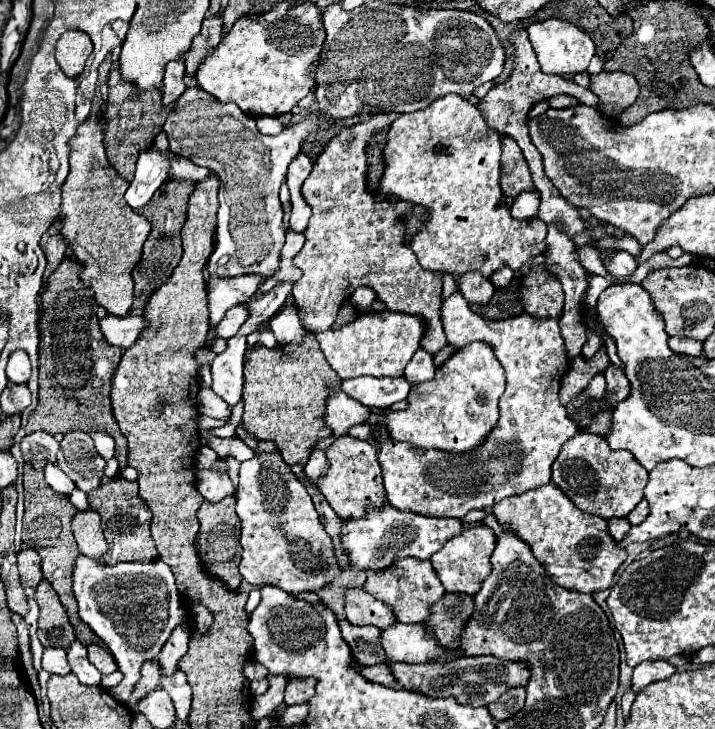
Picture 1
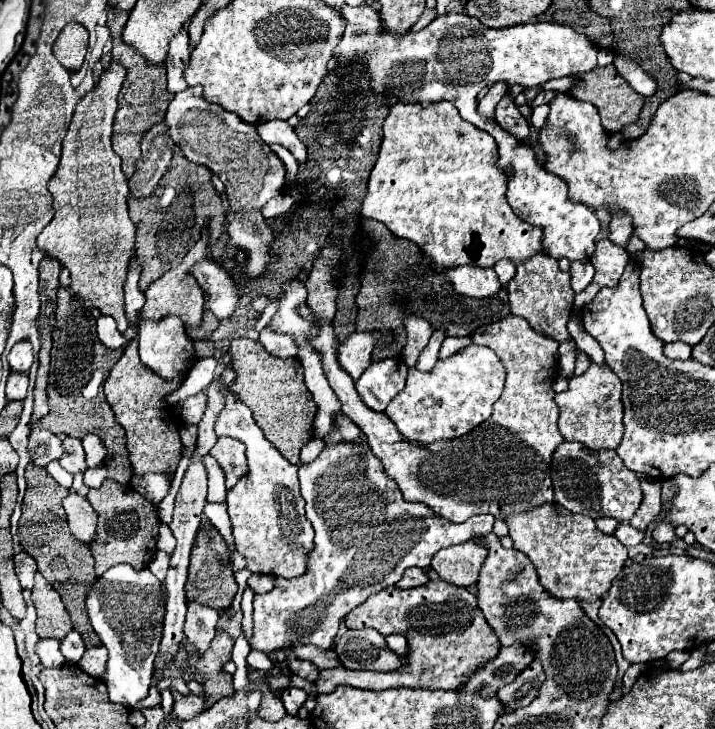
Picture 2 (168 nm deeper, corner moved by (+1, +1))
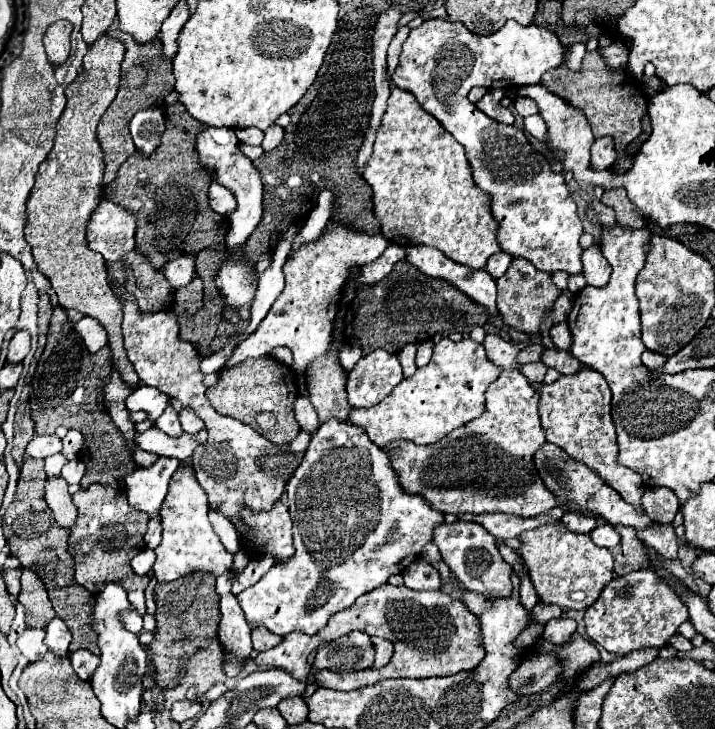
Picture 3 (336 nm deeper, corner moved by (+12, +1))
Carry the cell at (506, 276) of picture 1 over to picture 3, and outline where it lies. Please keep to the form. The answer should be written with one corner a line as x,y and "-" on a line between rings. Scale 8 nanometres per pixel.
500,251
500,253
496,253
496,255
492,255
492,257
488,259
486,271
488,271
494,279
498,279
498,277
502,277
502,275
506,273
510,261
512,261
512,257
510,257
508,253
502,253
502,251

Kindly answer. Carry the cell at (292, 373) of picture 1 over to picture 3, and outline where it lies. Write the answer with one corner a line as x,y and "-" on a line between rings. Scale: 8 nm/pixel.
270,355
248,359
222,371
220,381
212,385
212,389
206,389
206,397
218,413
250,425
256,433
272,443
290,443
300,433
300,425
294,419
294,399
298,397
296,375
292,367
278,363

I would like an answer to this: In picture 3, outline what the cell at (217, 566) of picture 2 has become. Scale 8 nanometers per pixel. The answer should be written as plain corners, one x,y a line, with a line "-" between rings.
192,573
188,577
180,577
172,583
154,587
156,601
156,633
154,641
148,645
152,651
152,663
156,669
156,685
160,689
174,689
182,675
186,661
198,651
210,645
210,639
216,635
216,625
220,621
220,595
216,593
216,579
208,573

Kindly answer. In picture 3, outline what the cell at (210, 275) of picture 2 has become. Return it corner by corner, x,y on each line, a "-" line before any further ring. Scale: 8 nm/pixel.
182,255
174,261
168,261
164,267
162,267
162,273
166,275
166,279
172,283
172,287
184,287
192,281
194,277
194,257
188,257
188,255

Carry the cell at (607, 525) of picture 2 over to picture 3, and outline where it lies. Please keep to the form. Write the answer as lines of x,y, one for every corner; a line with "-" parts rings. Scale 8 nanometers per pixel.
566,513
562,517
562,523
566,525
568,531
572,533
590,533
596,527
596,521
588,515
578,515
578,513

